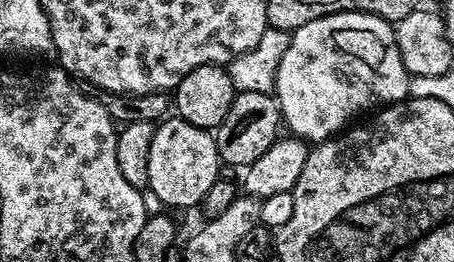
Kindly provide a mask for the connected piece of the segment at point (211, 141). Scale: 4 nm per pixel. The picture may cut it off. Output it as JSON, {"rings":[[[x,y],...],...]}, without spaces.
{"rings":[[[167,117],[155,126],[152,149],[148,149],[148,188],[163,205],[197,208],[218,178],[218,141],[207,128],[177,117]]]}

